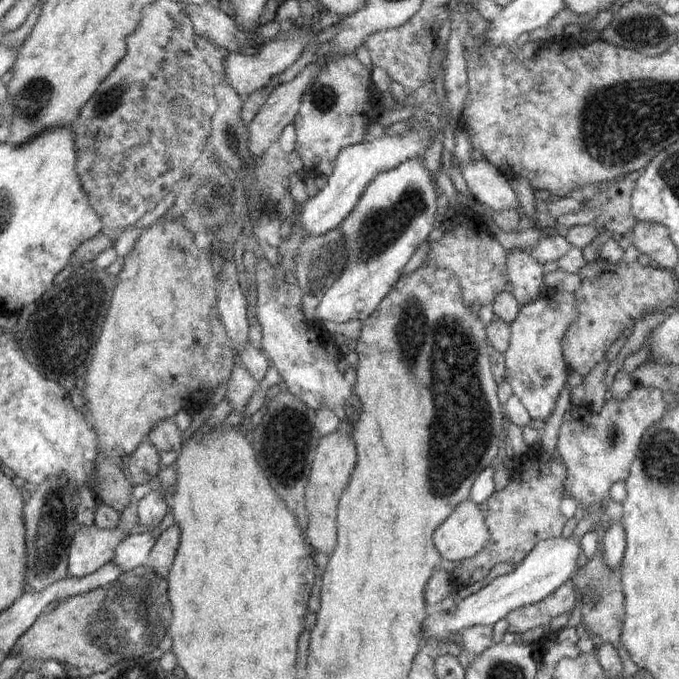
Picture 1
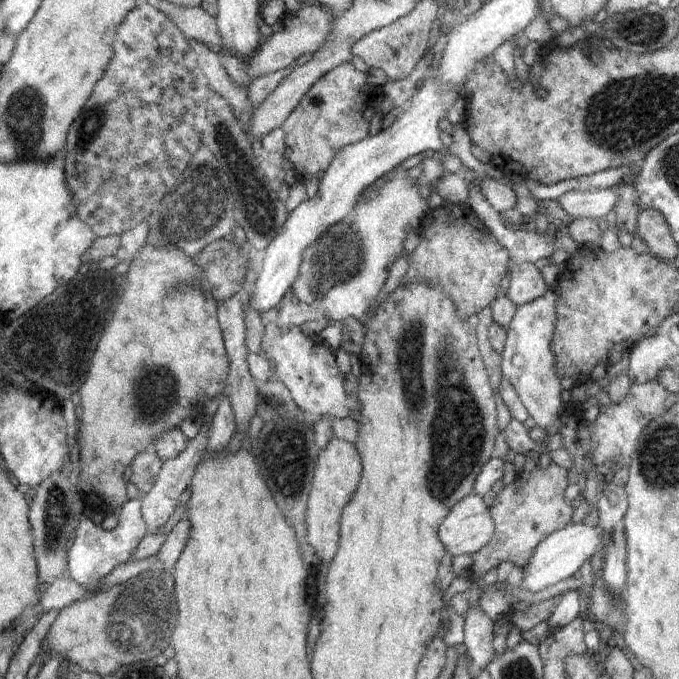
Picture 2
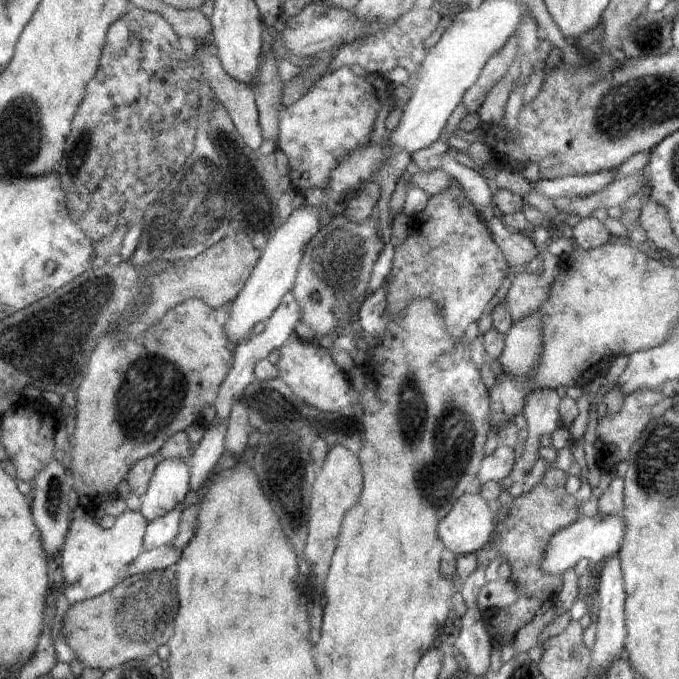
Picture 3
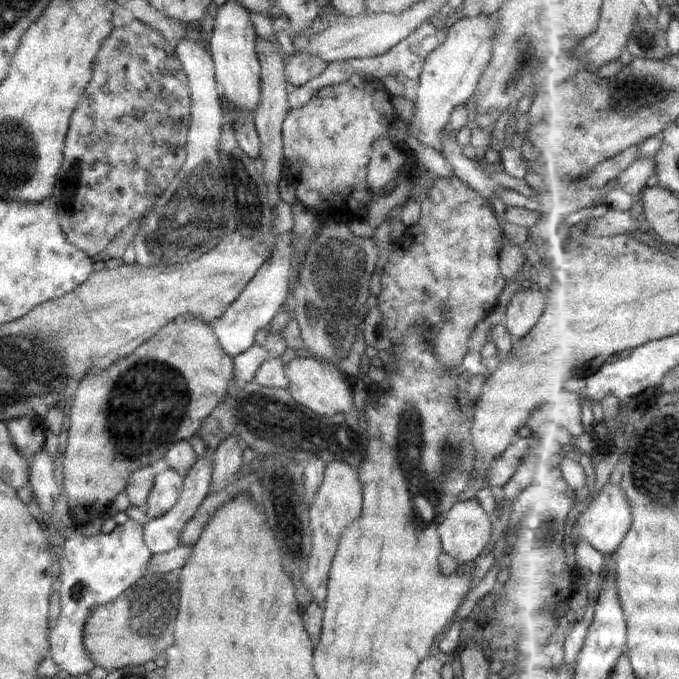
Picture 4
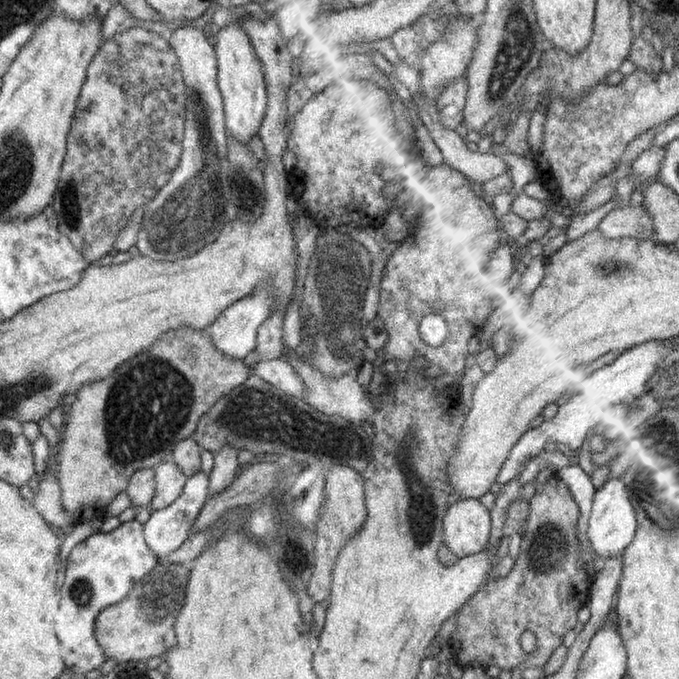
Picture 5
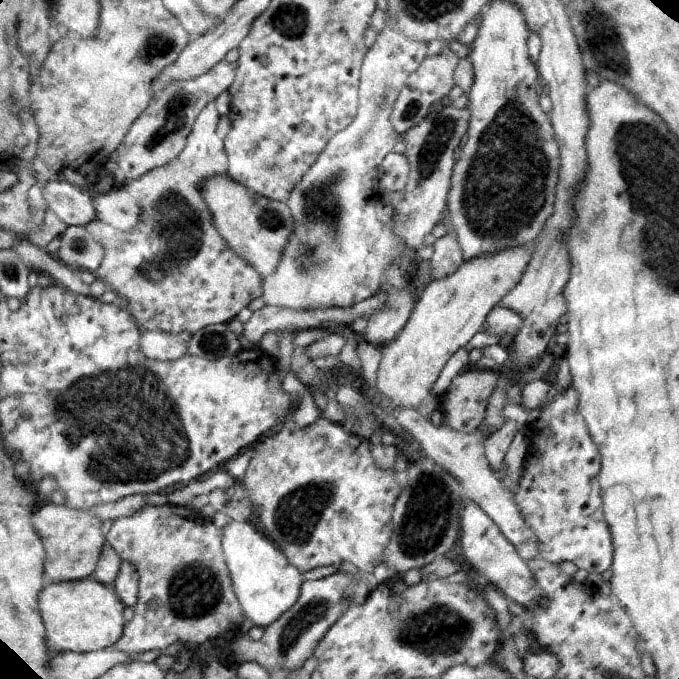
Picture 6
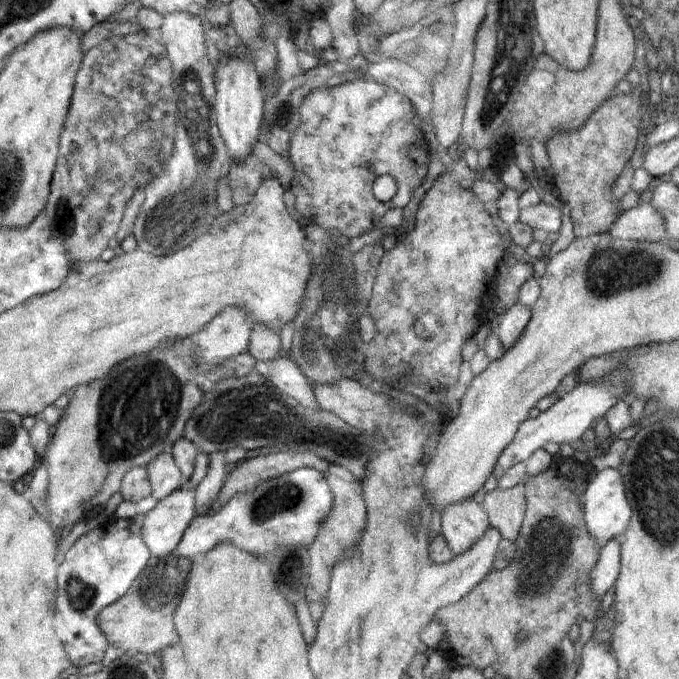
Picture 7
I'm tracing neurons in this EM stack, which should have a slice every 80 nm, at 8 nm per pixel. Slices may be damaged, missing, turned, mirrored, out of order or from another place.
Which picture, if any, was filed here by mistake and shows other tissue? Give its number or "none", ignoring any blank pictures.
6

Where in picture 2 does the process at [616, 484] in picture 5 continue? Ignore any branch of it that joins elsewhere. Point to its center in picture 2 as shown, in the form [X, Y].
[561, 554]

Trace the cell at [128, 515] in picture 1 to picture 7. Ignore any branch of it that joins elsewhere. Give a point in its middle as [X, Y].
[101, 567]

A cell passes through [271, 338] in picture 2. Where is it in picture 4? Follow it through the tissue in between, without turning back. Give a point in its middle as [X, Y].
[317, 385]

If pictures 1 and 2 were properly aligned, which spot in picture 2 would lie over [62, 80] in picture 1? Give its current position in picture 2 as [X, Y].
[56, 86]

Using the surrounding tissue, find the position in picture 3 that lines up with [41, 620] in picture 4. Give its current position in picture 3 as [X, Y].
[41, 613]

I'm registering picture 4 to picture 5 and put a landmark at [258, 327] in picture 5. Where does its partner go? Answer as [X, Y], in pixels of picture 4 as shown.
[255, 329]

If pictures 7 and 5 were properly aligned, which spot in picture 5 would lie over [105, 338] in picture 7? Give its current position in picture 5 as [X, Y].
[108, 343]

